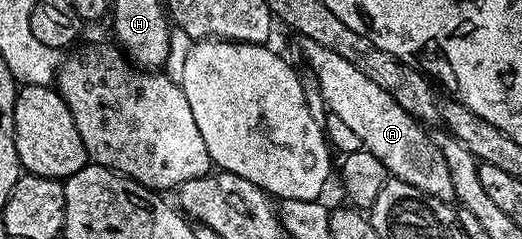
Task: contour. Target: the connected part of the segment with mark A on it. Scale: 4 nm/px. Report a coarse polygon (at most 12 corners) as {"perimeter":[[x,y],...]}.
{"perimeter":[[303,38],[332,114],[388,175],[451,202],[438,141],[361,68]]}

